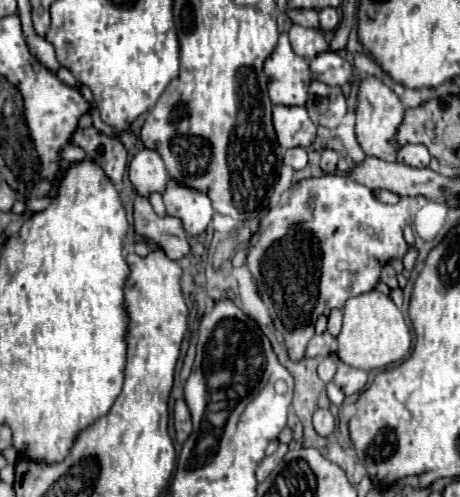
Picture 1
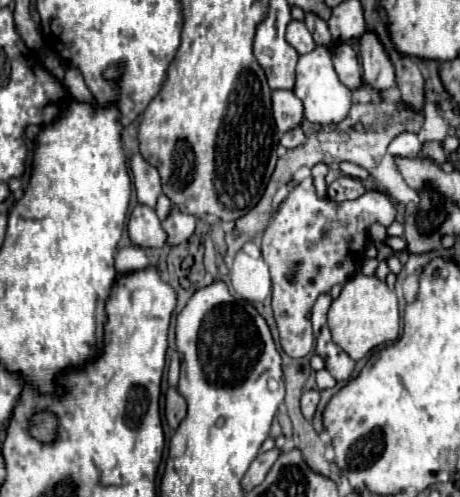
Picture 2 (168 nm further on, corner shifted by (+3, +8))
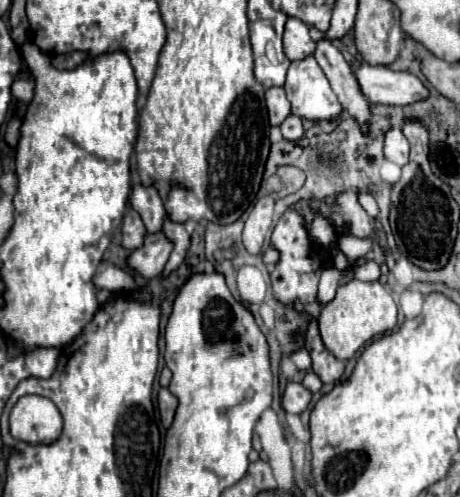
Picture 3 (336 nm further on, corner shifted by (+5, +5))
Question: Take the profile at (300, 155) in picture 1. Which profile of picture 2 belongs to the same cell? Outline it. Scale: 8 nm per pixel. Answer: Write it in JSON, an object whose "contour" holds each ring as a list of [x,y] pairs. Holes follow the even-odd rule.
{"contour":[[[298,126],[298,128],[292,128],[290,132],[286,132],[280,142],[282,142],[286,148],[296,148],[296,146],[300,146],[304,140],[306,140],[306,136],[304,136],[304,132],[302,132],[302,126]]]}

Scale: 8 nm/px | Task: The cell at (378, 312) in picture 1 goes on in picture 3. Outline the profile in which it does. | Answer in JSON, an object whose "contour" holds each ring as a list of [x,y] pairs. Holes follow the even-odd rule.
{"contour":[[[352,279],[346,285],[340,285],[332,303],[328,303],[328,307],[320,311],[318,325],[320,325],[322,341],[328,347],[328,351],[340,361],[348,361],[372,337],[392,331],[396,327],[396,317],[398,317],[396,303],[392,295],[380,285],[380,281],[364,283],[364,281]]]}

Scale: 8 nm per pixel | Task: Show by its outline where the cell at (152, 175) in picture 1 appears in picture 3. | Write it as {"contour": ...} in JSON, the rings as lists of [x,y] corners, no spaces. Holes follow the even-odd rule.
{"contour":[[[136,183],[132,189],[130,205],[142,217],[144,225],[148,227],[148,233],[162,229],[162,219],[164,219],[166,211],[164,211],[164,203],[154,185]]]}

